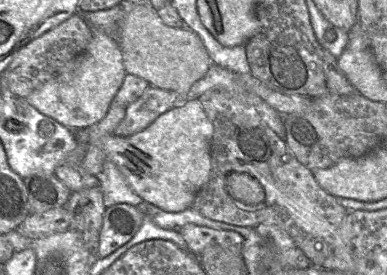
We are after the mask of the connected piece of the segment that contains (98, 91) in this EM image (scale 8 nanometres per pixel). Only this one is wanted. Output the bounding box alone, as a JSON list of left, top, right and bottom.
[25,29,125,129]

